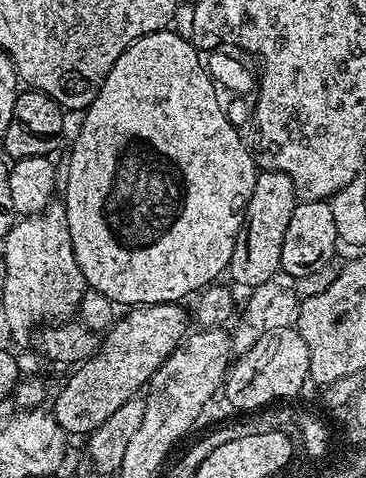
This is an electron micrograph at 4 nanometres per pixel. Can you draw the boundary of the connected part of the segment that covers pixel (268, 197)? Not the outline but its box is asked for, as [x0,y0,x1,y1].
[228,168,296,291]

